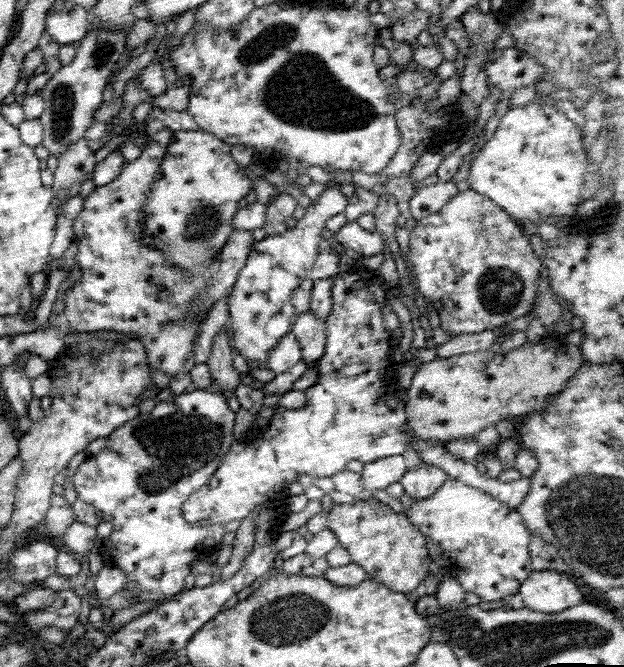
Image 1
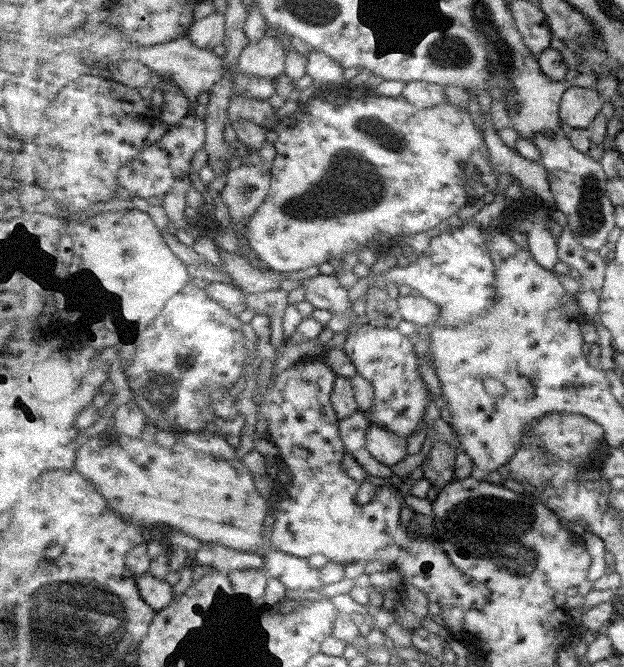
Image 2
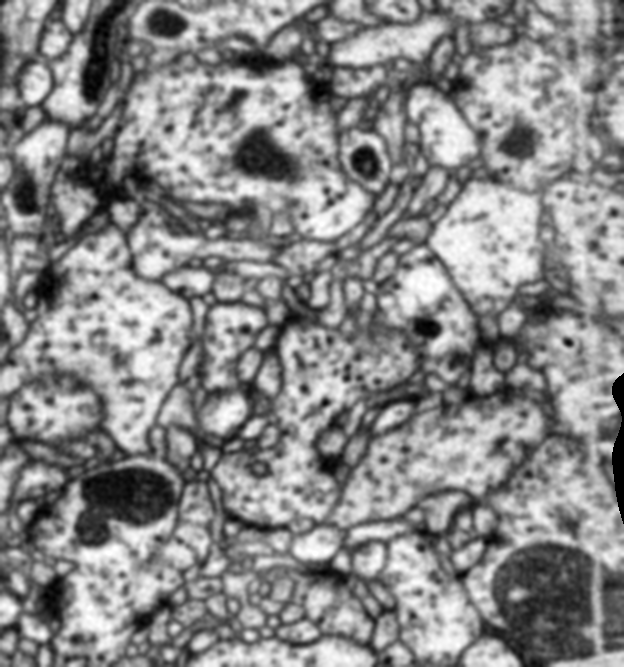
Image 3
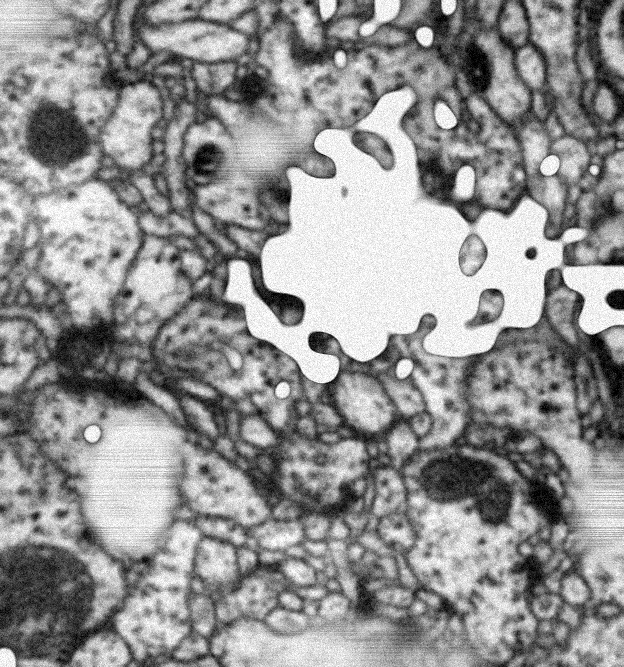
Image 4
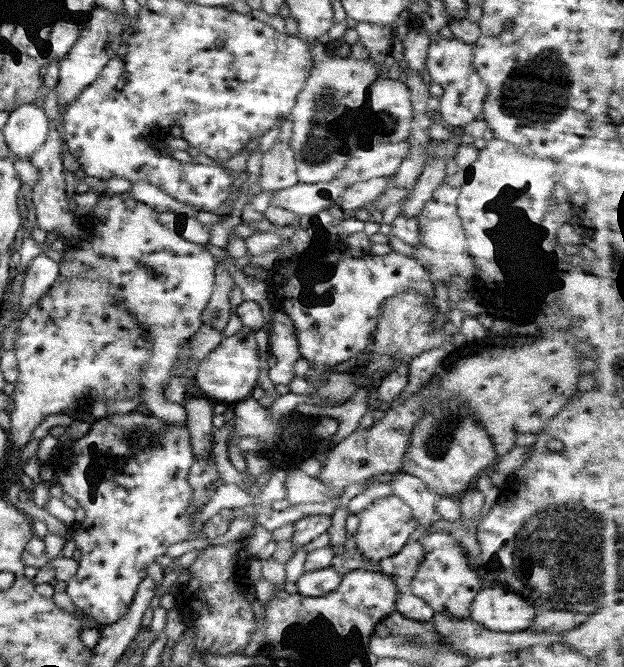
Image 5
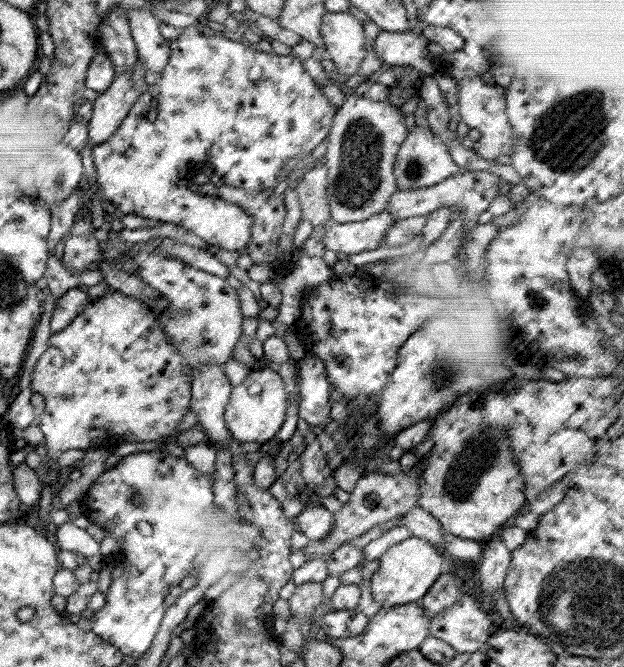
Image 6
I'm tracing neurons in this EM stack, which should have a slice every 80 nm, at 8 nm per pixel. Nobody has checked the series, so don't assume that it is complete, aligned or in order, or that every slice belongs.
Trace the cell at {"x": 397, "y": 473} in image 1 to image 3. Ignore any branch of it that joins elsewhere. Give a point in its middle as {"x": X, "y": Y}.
{"x": 319, "y": 545}

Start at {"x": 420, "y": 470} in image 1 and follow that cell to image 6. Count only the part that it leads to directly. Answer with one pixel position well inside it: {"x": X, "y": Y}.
{"x": 408, "y": 569}

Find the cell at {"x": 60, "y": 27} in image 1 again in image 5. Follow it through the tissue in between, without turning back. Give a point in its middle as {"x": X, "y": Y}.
{"x": 64, "y": 33}

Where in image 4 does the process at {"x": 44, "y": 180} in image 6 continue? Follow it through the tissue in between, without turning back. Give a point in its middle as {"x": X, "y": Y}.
{"x": 571, "y": 156}

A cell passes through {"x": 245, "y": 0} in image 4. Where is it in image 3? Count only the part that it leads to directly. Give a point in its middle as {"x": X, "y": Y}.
{"x": 350, "y": 6}

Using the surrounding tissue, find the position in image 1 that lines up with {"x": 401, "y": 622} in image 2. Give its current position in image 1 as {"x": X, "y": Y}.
{"x": 271, "y": 531}

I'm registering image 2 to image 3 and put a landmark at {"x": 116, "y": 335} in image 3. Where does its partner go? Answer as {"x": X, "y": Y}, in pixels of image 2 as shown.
{"x": 497, "y": 363}

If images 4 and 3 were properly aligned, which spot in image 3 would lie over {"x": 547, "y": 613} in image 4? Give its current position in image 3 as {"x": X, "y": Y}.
{"x": 42, "y": 632}

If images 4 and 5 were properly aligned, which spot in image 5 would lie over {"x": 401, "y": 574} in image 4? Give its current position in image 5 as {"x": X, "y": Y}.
{"x": 200, "y": 537}

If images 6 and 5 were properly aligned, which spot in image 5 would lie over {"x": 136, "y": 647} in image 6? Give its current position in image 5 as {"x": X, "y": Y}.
{"x": 115, "y": 612}

